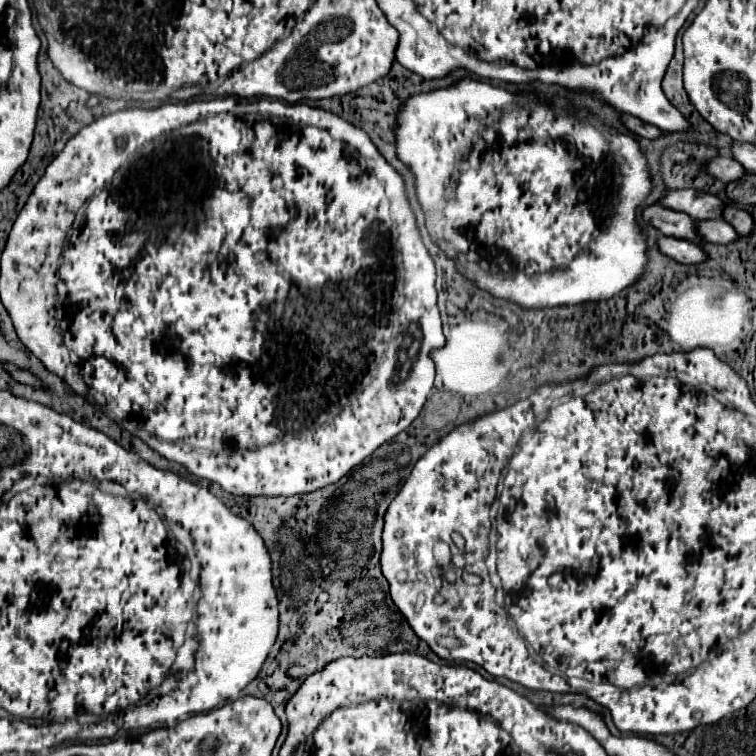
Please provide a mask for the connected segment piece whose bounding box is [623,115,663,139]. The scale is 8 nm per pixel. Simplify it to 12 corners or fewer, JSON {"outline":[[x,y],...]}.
{"outline":[[623,117],[623,123],[635,135],[659,139],[663,131],[635,117]]}

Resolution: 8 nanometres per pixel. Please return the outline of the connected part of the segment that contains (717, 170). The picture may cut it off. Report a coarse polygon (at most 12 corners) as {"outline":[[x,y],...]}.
{"outline":[[715,157],[707,165],[707,173],[733,183],[747,171],[733,159]]}

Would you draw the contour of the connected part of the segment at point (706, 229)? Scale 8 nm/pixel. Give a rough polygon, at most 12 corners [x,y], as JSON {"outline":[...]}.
{"outline":[[723,219],[697,221],[701,237],[715,245],[737,241],[733,225]]}

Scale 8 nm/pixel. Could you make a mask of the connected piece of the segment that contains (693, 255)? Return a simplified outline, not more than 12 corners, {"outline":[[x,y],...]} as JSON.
{"outline":[[661,237],[661,253],[695,265],[709,261],[699,245],[685,239]]}

